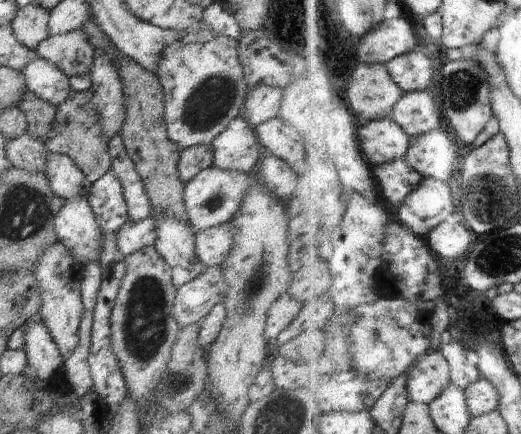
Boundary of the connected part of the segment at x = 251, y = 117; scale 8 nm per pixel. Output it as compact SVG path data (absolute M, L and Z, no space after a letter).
M266 85L248 89L241 115L253 128L279 116L283 88Z

